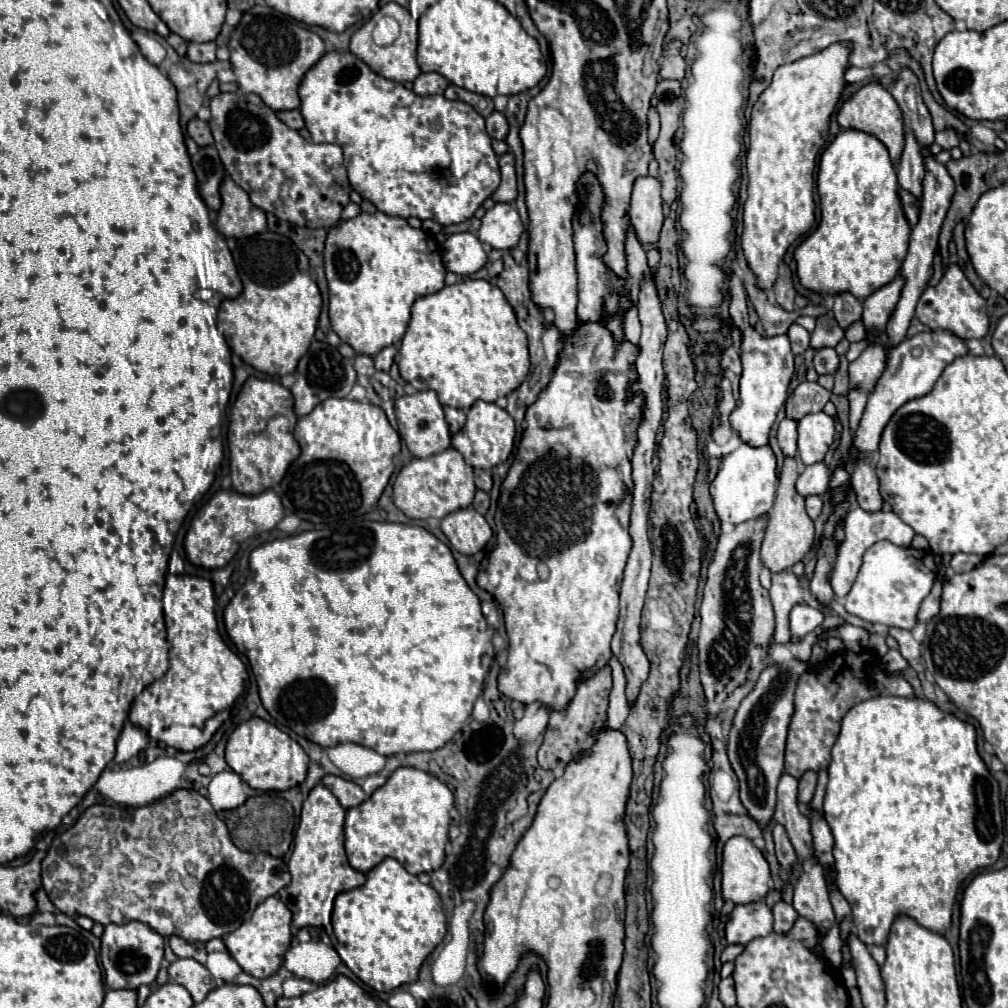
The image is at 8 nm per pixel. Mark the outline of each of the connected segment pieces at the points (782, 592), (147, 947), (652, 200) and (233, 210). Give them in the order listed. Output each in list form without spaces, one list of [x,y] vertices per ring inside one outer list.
[[[784,569],[782,573],[772,575],[772,587],[770,587],[770,599],[776,613],[776,631],[774,631],[774,645],[788,643],[790,641],[790,629],[788,629],[788,613],[790,609],[802,601],[812,607],[820,607],[814,599],[802,599],[804,589],[798,583],[798,577],[792,573],[792,569]]]
[[[128,921],[122,925],[106,925],[100,937],[102,951],[100,961],[104,967],[106,983],[112,989],[138,989],[140,985],[150,985],[160,969],[160,961],[164,957],[164,937],[150,929],[150,925],[142,921]]]
[[[652,175],[638,177],[634,181],[628,217],[642,243],[654,245],[660,235],[662,221],[664,221],[660,189],[662,189],[660,179]]]
[[[228,175],[222,179],[220,197],[222,207],[218,211],[216,229],[222,235],[240,239],[266,231],[266,213],[252,205],[248,193],[244,189],[238,189],[238,185],[234,185]]]

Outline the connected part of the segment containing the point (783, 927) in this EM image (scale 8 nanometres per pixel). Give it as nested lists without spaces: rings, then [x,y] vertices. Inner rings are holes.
[[[786,901],[776,903],[772,907],[772,913],[774,913],[774,931],[776,933],[788,933],[794,927],[794,921],[800,917],[796,913],[796,909]]]

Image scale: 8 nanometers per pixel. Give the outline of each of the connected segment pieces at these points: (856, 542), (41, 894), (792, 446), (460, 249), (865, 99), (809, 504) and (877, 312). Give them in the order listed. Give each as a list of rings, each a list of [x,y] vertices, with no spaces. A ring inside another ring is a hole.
[[[854,507],[848,515],[846,515],[846,521],[844,521],[844,541],[840,543],[840,549],[838,549],[838,559],[836,559],[836,565],[834,565],[834,573],[832,573],[832,589],[836,593],[836,597],[846,597],[846,593],[850,591],[856,575],[858,575],[858,569],[862,565],[862,553],[866,549],[870,549],[870,545],[878,543],[878,541],[892,541],[894,545],[902,545],[902,547],[908,547],[914,539],[914,529],[910,525],[906,525],[894,511],[874,511],[874,513],[868,513],[860,507]]]
[[[42,887],[34,893],[34,899],[36,899],[36,913],[44,913],[44,911],[54,913],[56,911],[56,907],[52,905],[52,901],[48,899],[48,895],[46,895],[46,891]]]
[[[784,417],[778,427],[778,443],[780,443],[780,449],[784,451],[784,455],[788,455],[788,457],[796,455],[796,441],[798,441],[796,425],[798,425],[798,421]]]
[[[454,233],[444,241],[444,267],[458,275],[470,275],[488,263],[484,247],[474,233]]]
[[[872,81],[872,83],[866,83],[862,89],[858,89],[848,101],[844,101],[836,119],[842,129],[860,129],[878,137],[888,147],[892,161],[894,163],[900,161],[902,147],[904,147],[904,115],[898,103],[894,101],[894,97],[890,95],[890,91],[884,89],[880,83]]]
[[[806,497],[806,513],[810,519],[816,519],[822,513],[822,499],[820,497]]]
[[[898,275],[892,283],[880,287],[878,291],[874,291],[872,295],[868,295],[864,299],[864,315],[862,315],[862,321],[864,321],[864,327],[866,329],[882,329],[886,327],[892,311],[894,311],[894,305],[898,303],[898,297],[900,297],[900,289],[904,285],[904,279]]]

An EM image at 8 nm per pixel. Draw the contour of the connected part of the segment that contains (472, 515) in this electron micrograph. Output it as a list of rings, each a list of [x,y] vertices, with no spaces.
[[[474,507],[448,513],[442,519],[440,527],[448,537],[450,545],[464,555],[478,553],[492,537],[492,529],[488,521]]]

